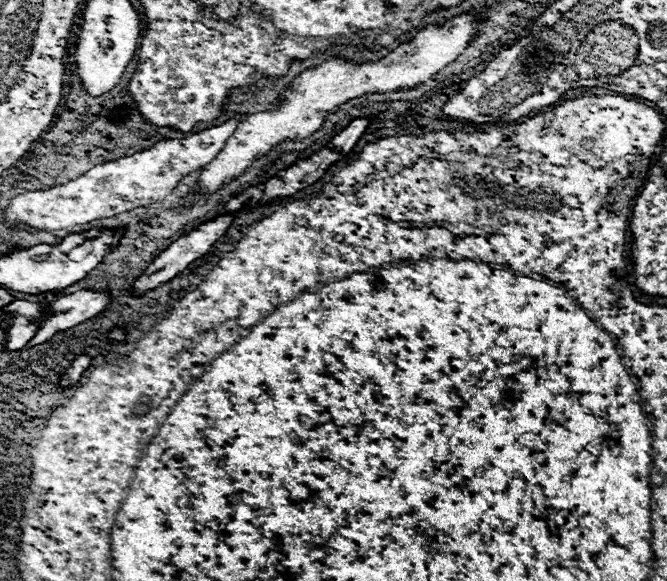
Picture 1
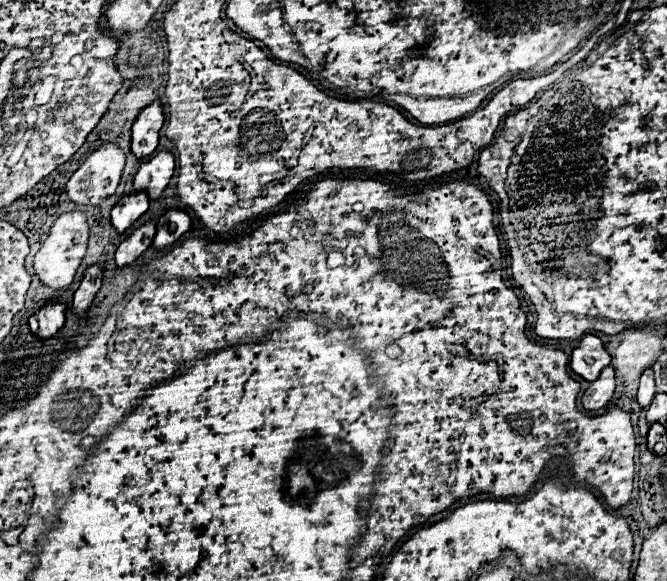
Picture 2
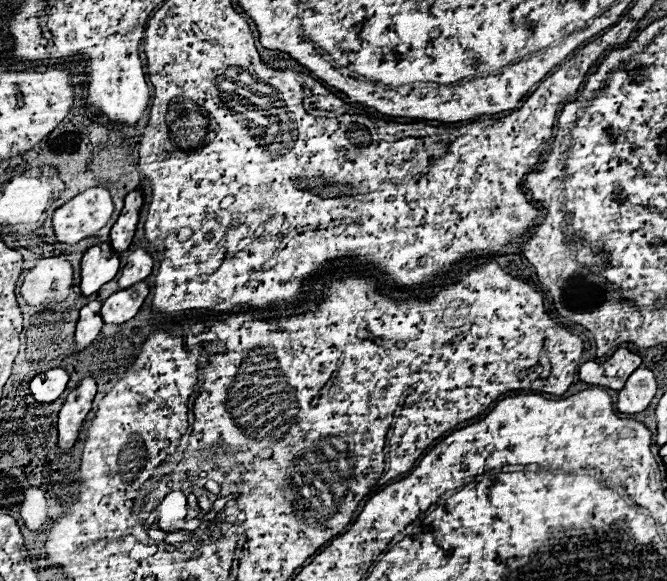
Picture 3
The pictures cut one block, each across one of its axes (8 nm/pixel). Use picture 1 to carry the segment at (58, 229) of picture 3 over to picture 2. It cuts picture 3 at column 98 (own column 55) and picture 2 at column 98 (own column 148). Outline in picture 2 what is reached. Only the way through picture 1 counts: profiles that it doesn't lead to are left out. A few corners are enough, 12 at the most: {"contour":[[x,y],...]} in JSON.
{"contour":[[104,142],[66,184],[76,204],[96,206],[116,192],[126,154]]}

